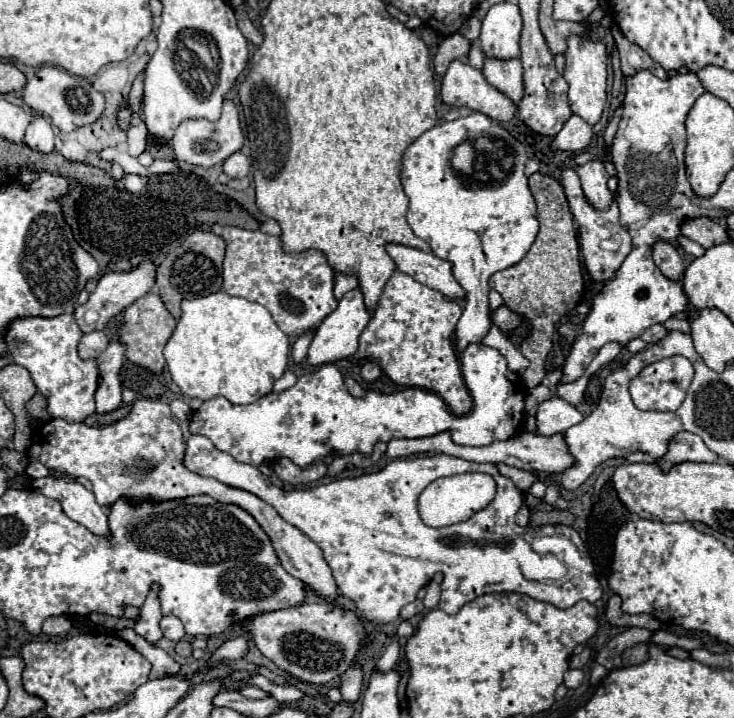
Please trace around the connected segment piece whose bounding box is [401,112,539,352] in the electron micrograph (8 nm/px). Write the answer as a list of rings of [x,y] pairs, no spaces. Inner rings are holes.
[[[481,112],[433,126],[403,154],[401,184],[409,196],[407,222],[415,236],[431,246],[437,258],[451,264],[455,280],[467,292],[467,306],[455,332],[459,352],[467,344],[483,340],[489,332],[489,276],[521,262],[539,232],[535,200],[523,174],[525,162],[523,144],[497,120]],[[479,138],[489,138],[489,142],[483,142],[481,158],[475,160],[475,172],[465,174],[455,170],[451,164],[453,150],[463,142],[475,142]]]

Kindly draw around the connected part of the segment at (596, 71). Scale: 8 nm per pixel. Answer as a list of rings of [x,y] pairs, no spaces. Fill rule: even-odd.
[[[579,34],[569,36],[567,40],[567,52],[565,52],[565,80],[569,84],[569,104],[571,104],[571,112],[581,116],[583,120],[587,120],[591,126],[599,122],[601,112],[605,108],[605,100],[607,100],[607,48],[601,40],[593,40],[593,38],[585,38]]]

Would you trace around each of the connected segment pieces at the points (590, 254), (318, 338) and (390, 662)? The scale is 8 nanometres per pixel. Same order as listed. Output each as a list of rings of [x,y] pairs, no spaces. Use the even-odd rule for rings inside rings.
[[[563,168],[561,186],[565,190],[571,214],[575,216],[575,220],[579,224],[579,242],[581,242],[581,252],[583,252],[583,262],[587,266],[587,272],[591,274],[593,280],[609,280],[609,278],[613,278],[613,274],[623,264],[625,256],[631,252],[631,236],[629,236],[627,228],[623,224],[619,224],[617,200],[613,198],[613,202],[611,202],[611,206],[607,210],[593,208],[585,200],[585,194],[583,194],[581,184],[579,184],[579,176],[577,176],[577,172],[573,168]],[[605,240],[611,240],[615,244],[603,244]]]
[[[359,288],[349,290],[341,300],[335,312],[331,312],[323,324],[317,328],[315,338],[309,346],[309,354],[307,354],[307,362],[313,366],[323,366],[323,364],[331,364],[331,362],[339,362],[343,358],[351,358],[357,350],[357,342],[359,342],[359,334],[365,330],[365,326],[371,320],[371,312],[365,306],[363,300],[363,292]]]
[[[397,634],[393,636],[393,640],[391,640],[391,644],[385,648],[385,652],[383,652],[383,656],[379,658],[379,662],[377,662],[377,668],[379,670],[391,670],[397,662],[399,662],[399,638],[397,638]]]

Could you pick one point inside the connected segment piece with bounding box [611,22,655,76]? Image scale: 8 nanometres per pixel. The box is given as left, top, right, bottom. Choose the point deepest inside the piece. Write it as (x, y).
(633, 59)

